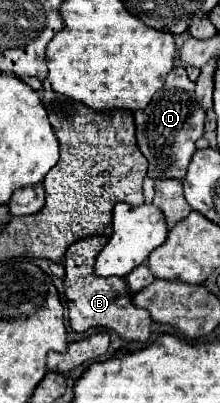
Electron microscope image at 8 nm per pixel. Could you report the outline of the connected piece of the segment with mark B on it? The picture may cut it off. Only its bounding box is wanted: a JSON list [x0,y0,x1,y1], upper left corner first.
[65,236,151,340]

